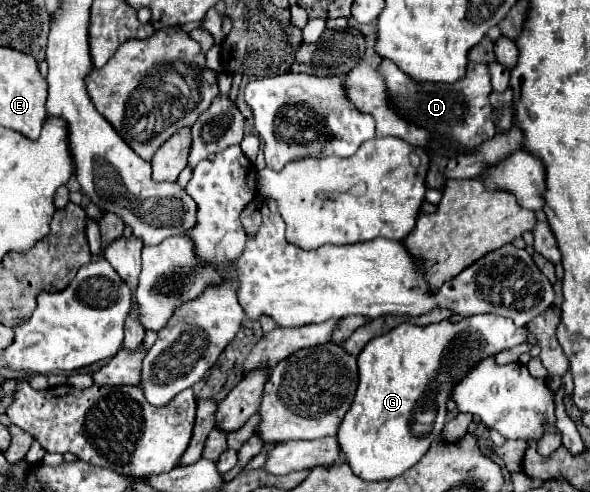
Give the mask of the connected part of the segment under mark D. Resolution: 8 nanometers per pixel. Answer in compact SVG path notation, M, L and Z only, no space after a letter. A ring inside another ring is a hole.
M382 62L378 70L384 74L392 108L404 116L404 120L424 126L428 130L440 130L458 144L466 148L476 148L488 138L496 136L496 124L492 106L488 102L488 96L492 92L490 86L490 70L486 64L468 64L468 72L464 78L460 78L454 84L428 84L428 82L412 82L394 62Z

